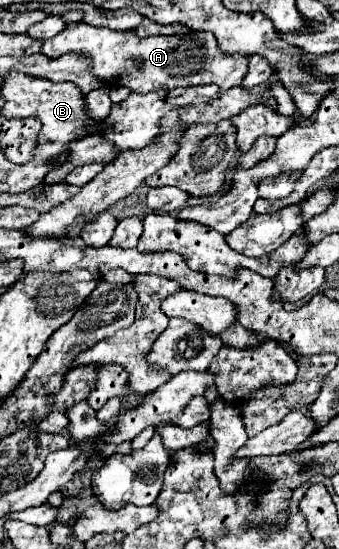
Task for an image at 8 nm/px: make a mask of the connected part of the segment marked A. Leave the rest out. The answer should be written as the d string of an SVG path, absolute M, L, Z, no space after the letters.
M85 22L67 24L61 34L43 42L41 52L59 58L67 52L79 52L93 60L93 74L111 86L127 86L137 94L159 88L179 88L191 84L217 84L221 90L239 86L247 74L247 56L223 54L209 32L191 32L185 36L147 36L139 38L131 30L93 28Z

